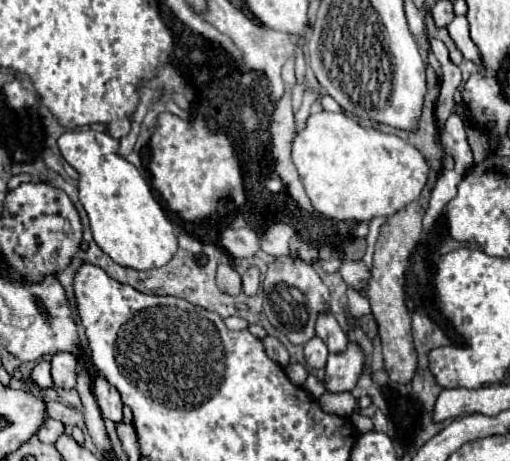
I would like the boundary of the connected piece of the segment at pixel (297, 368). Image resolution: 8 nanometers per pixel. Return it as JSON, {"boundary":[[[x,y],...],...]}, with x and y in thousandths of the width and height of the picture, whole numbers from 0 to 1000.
{"boundary":[[[573,787],[573,792],[565,792],[557,805],[561,805],[561,813],[569,818],[569,826],[573,826],[576,835],[596,835],[596,826],[600,826],[600,818],[604,818],[600,800],[596,800],[588,787]]]}

